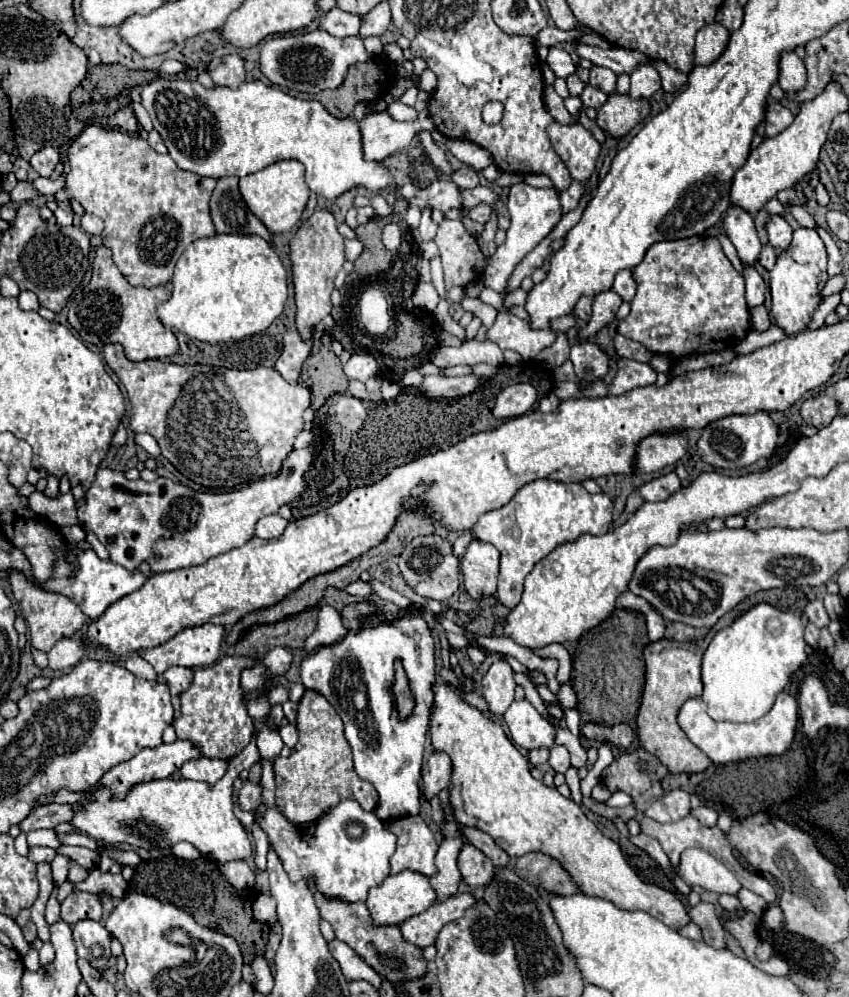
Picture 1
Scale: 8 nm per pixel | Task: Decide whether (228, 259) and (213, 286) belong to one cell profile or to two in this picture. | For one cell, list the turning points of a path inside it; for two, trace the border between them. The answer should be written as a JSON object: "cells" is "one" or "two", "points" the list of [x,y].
{"cells":"one","points":[[215,270]]}

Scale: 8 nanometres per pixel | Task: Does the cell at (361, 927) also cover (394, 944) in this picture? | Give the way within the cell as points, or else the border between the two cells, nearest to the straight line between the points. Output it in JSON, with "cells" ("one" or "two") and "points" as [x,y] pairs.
{"cells":"one","points":[[375,937]]}

